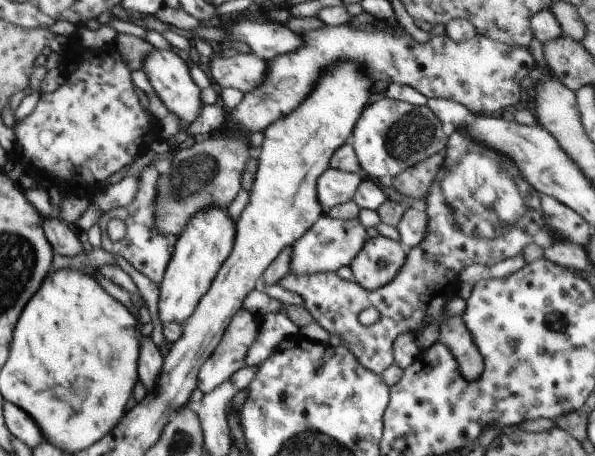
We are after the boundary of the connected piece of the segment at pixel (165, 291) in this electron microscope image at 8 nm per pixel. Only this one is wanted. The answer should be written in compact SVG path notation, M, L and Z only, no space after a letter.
M208 207L192 215L182 229L177 230L176 236L170 263L159 285L158 315L163 324L178 323L182 326L194 313L200 299L208 293L212 281L232 253L236 239L236 221L228 215L228 209Z

